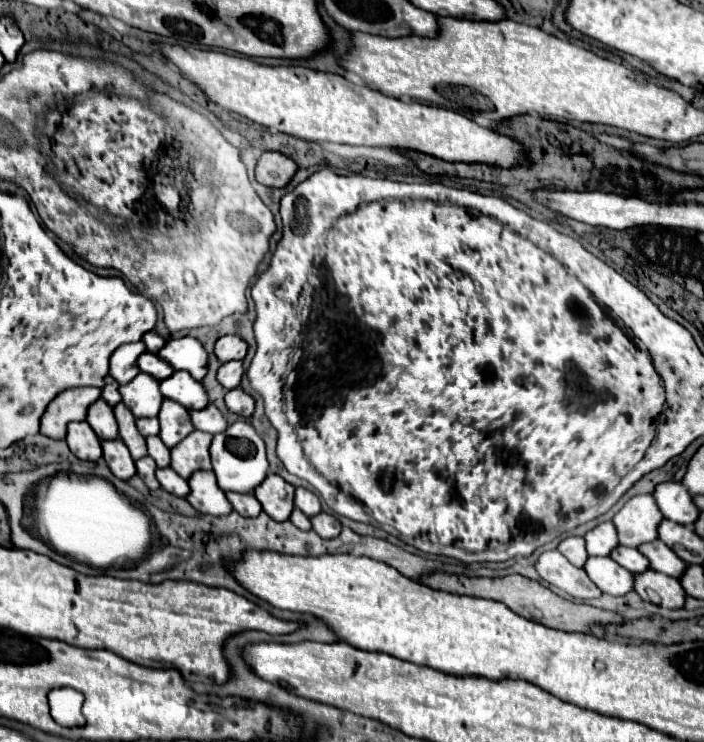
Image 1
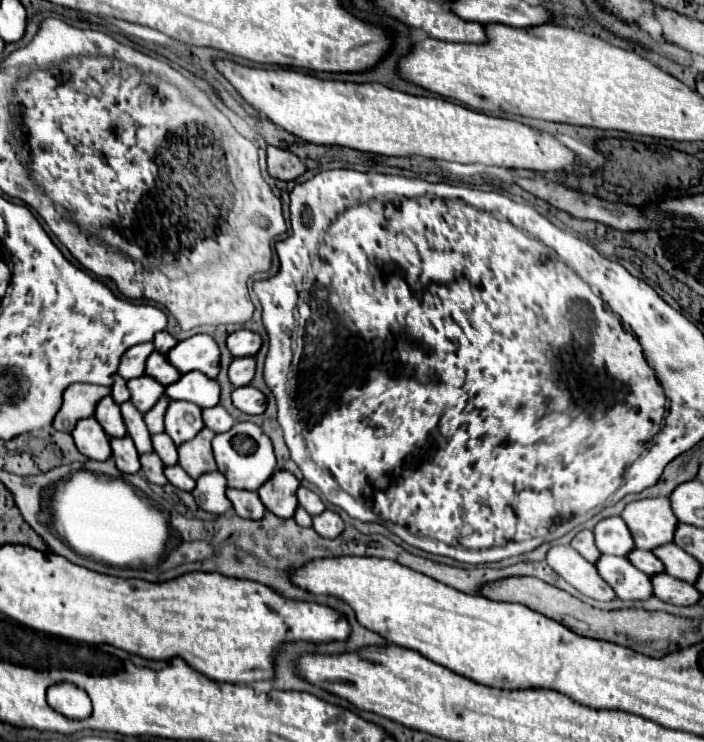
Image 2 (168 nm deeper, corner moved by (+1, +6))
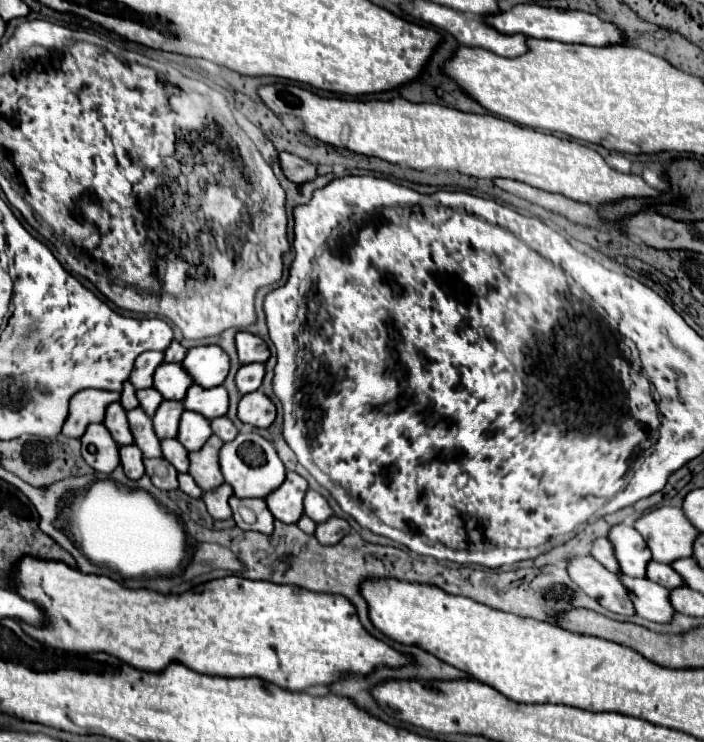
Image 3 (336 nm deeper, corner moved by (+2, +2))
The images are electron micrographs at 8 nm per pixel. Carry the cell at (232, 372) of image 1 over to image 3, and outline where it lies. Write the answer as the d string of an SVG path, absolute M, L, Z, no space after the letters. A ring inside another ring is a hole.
M253 363L253 365L241 365L237 375L235 375L235 383L241 395L257 391L261 387L265 375L265 367L261 363Z

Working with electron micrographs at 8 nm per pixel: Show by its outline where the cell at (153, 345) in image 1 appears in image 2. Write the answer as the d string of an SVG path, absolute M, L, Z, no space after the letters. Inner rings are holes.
M160 331L160 333L154 337L154 347L156 347L156 351L162 353L162 355L168 355L168 351L170 351L176 343L178 343L178 341L176 341L168 331Z

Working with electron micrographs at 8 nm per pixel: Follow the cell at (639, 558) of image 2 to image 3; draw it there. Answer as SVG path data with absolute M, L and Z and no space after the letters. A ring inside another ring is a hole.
M649 561L649 565L647 565L647 579L655 581L667 589L683 585L683 579L671 569L671 565L661 565L655 561Z

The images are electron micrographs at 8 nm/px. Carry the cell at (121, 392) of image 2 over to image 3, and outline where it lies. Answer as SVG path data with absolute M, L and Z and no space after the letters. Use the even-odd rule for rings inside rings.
M125 381L123 383L123 391L121 391L121 405L123 405L123 409L135 409L137 405L139 405L139 401L137 401L137 397L135 397L135 387L129 383L129 381Z

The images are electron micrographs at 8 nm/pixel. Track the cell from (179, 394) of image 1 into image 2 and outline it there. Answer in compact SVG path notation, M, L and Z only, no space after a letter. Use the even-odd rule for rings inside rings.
M192 371L182 375L176 383L166 387L166 395L172 401L190 401L200 409L208 409L218 405L220 401L220 385L216 379L202 375L200 371Z

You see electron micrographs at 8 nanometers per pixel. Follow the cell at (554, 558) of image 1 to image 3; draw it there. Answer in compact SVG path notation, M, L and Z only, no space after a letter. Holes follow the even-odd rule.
M569 557L567 559L569 577L581 587L591 599L613 613L633 615L633 603L629 601L627 589L617 581L615 573L609 573L601 563L587 557Z

